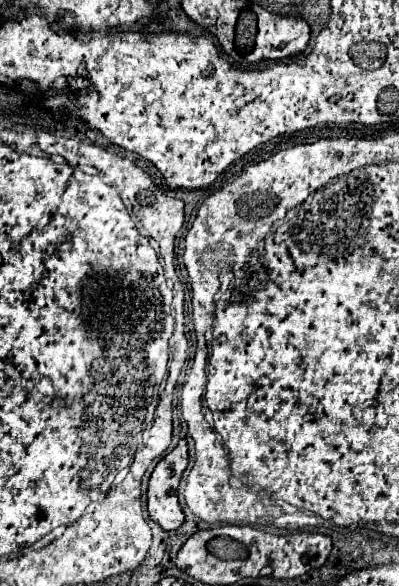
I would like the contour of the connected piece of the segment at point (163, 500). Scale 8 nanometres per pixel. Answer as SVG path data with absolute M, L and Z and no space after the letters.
M180 439L178 445L154 467L148 481L148 513L162 529L174 531L184 523L184 513L178 505L178 485L180 477L188 465L188 447L186 439Z

